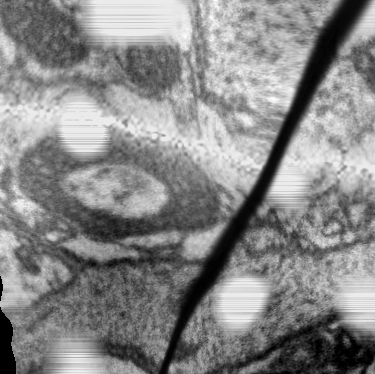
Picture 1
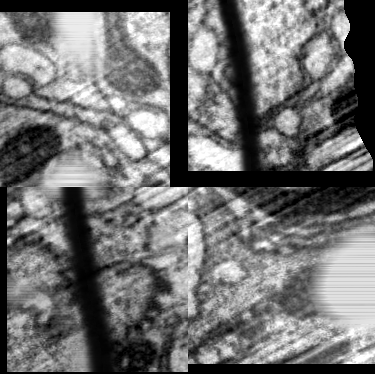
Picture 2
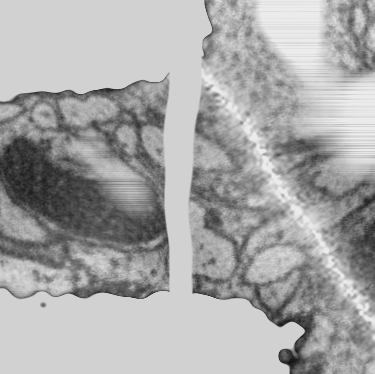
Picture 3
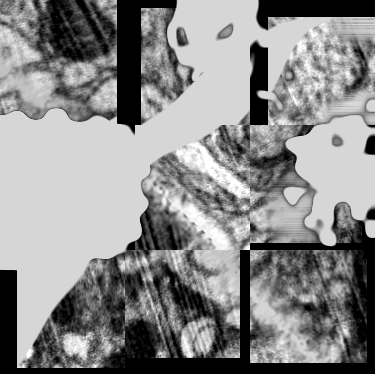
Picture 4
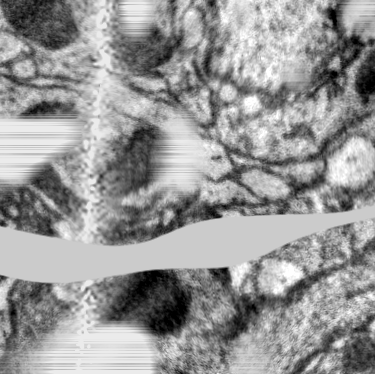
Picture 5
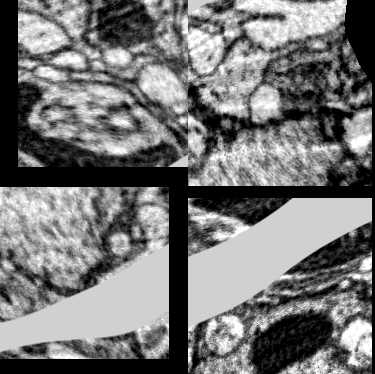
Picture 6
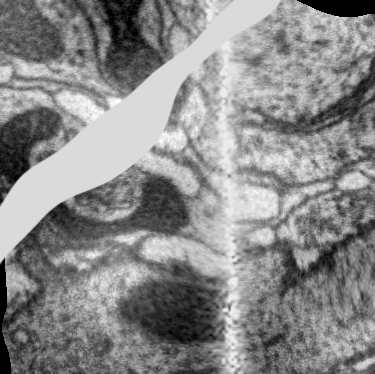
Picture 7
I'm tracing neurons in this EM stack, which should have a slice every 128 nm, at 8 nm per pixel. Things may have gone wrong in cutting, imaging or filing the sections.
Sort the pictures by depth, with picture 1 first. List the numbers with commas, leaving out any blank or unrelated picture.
1, 7, 5, 2, 6, 4, 3

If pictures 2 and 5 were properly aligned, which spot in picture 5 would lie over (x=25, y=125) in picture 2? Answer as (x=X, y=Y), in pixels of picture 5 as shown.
(x=34, y=105)

